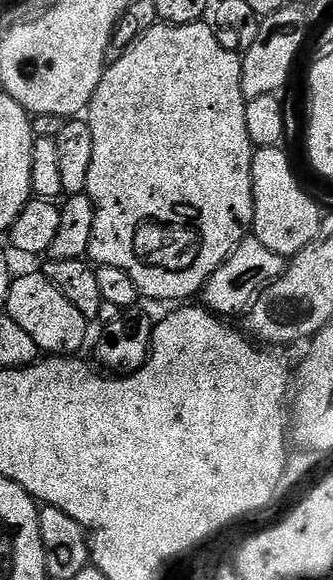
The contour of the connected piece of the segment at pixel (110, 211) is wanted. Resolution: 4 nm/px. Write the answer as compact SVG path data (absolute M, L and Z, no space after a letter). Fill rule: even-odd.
M205 21L187 26L159 24L141 34L132 45L121 51L122 55L115 62L113 59L102 71L102 79L88 107L88 121L92 128L92 164L88 164L88 184L84 192L92 200L96 212L96 220L92 224L94 239L90 242L88 258L95 267L107 266L128 272L143 299L178 303L193 299L190 297L194 293L195 297L205 287L209 278L228 260L230 253L251 233L254 225L252 164L256 147L248 136L247 100L241 91L242 58L219 37L213 25L206 25Z

